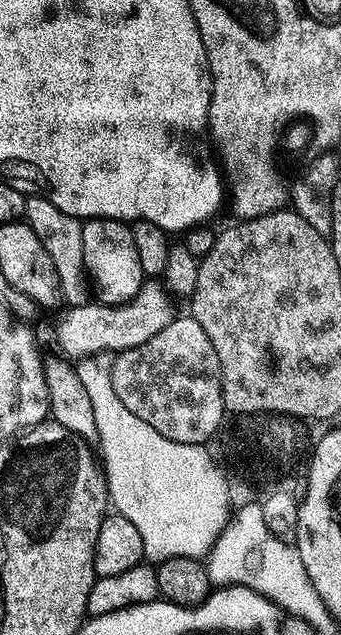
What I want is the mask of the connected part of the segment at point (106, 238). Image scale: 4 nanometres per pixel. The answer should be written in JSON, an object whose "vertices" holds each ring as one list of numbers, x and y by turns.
{"vertices":[[112,217,87,218,82,224,82,255,91,284,100,288,94,293,99,304,125,305,143,287,146,278,138,259,138,247,134,247,134,235,125,222]]}

